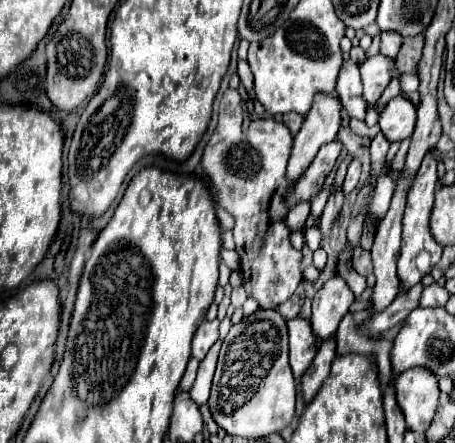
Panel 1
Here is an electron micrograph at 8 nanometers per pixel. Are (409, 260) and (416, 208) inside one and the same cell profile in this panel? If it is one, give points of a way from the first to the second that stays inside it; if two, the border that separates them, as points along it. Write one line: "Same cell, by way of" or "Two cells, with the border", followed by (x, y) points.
Same cell, by way of (419, 228)

